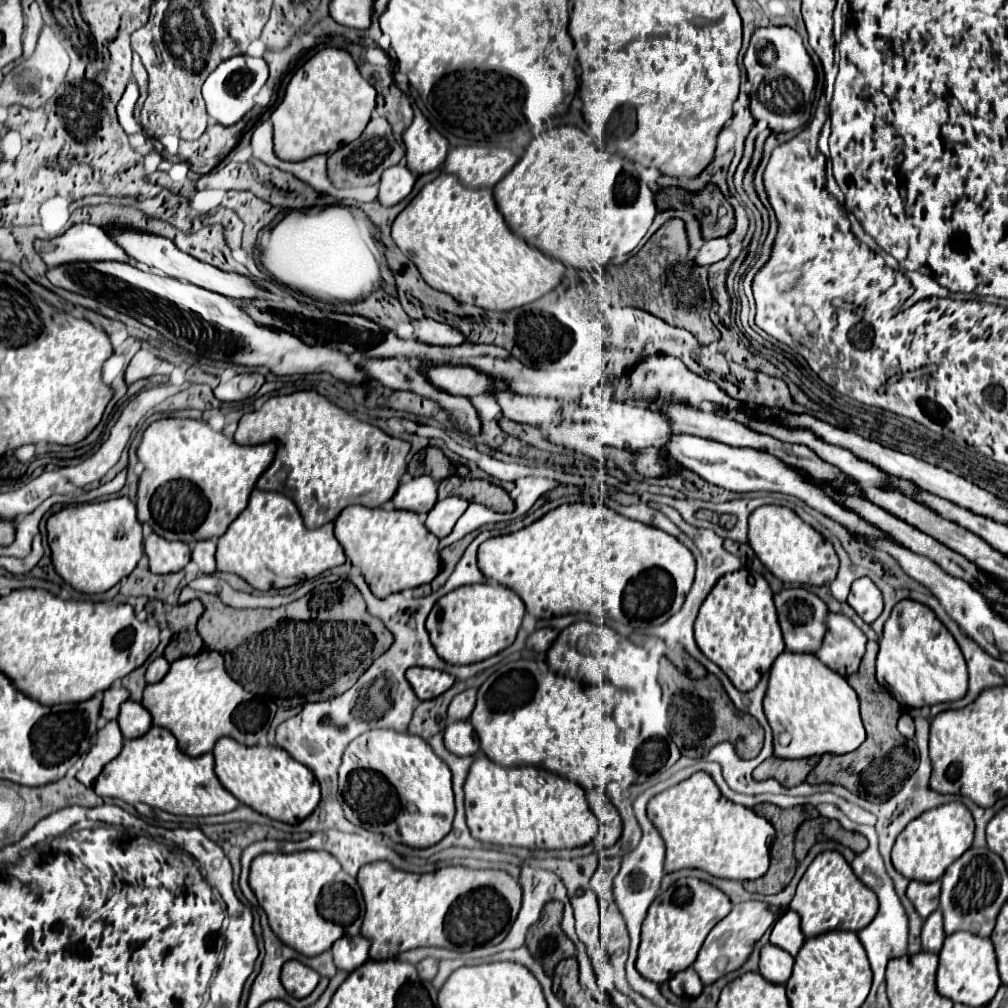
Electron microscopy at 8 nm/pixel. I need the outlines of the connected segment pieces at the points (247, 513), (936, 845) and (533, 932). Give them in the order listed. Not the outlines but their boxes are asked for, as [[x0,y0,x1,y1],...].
[[217,490,345,590],[893,802,975,882],[527,900,575,976]]

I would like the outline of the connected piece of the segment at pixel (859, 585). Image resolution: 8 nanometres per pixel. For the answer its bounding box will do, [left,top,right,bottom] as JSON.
[847,578,883,624]

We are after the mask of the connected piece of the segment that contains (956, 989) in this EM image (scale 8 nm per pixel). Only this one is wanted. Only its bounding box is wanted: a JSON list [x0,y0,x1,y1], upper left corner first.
[937,932,1001,1006]

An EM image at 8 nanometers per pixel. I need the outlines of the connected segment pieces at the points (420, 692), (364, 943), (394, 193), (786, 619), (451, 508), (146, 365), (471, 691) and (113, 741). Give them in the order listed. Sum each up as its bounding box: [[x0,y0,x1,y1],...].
[[407,668,455,700],[331,934,371,972],[377,164,417,206],[775,588,829,654],[425,496,469,538],[125,348,175,384],[449,688,477,720],[77,720,125,786]]

